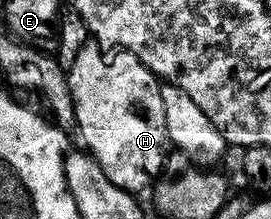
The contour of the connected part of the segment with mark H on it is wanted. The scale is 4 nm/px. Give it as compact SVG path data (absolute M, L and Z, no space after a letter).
M88 41L77 51L71 67L71 88L73 102L80 116L83 135L89 138L89 147L97 158L96 166L110 175L120 187L134 193L144 193L162 174L163 169L170 166L175 155L171 129L166 123L165 101L161 95L162 82L146 67L139 57L130 51L110 49L106 44Z

